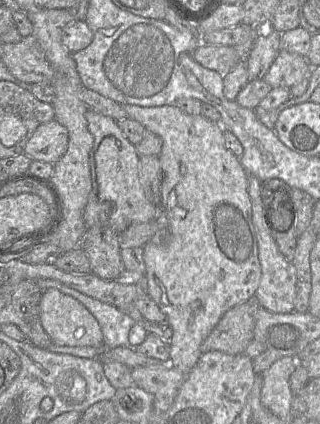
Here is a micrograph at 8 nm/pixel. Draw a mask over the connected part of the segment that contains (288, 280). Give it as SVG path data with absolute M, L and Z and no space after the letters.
M248 176L248 193L252 204L252 221L258 242L258 256L261 266L261 279L255 297L261 307L274 313L291 313L295 311L296 298L296 269L280 253L277 244L270 232L265 218L265 210L261 199L262 183L254 176Z

